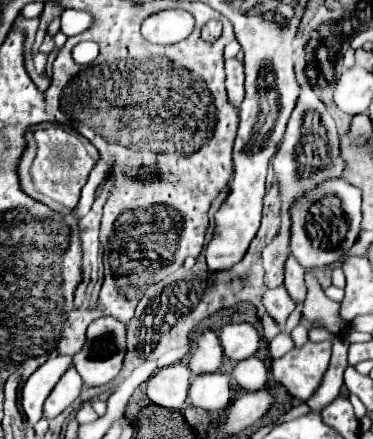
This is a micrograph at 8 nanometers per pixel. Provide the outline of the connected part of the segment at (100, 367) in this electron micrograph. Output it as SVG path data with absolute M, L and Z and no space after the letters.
M110 316L94 320L88 328L86 344L74 356L74 368L86 388L108 384L120 372L126 352L124 332L124 324Z

